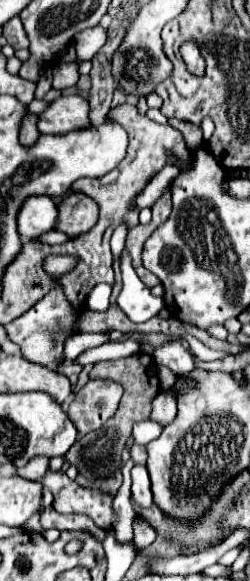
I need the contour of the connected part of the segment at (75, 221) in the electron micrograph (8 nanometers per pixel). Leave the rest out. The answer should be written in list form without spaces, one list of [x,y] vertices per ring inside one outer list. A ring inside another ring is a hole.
[[[73,193],[59,203],[57,229],[67,233],[69,237],[87,233],[91,227],[95,227],[97,219],[99,219],[99,205],[89,195]]]

